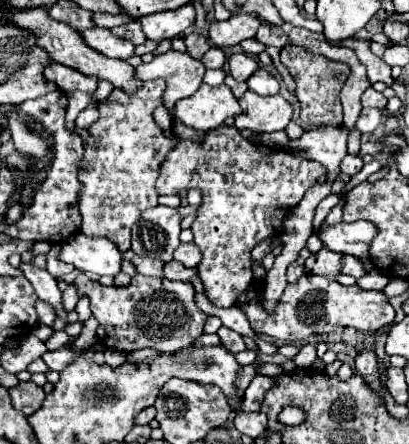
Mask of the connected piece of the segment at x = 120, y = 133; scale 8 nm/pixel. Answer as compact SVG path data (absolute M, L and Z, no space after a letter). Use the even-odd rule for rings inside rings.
M161 78L143 82L135 94L115 88L111 96L99 104L99 120L87 130L93 147L85 149L79 164L79 168L83 168L79 178L81 190L77 198L83 220L81 232L109 238L121 252L131 248L131 226L137 222L141 212L159 204L155 180L167 154L177 144L175 138L165 136L153 118L155 108L162 105L165 88L166 83ZM115 158L123 158L123 162L117 160L117 168L113 164Z

